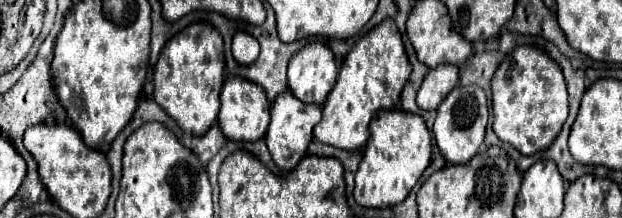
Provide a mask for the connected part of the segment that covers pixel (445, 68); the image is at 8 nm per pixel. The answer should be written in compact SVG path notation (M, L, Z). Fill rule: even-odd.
M439 64L437 68L429 70L419 92L417 104L423 110L437 110L445 96L457 86L459 82L459 68L453 64Z

